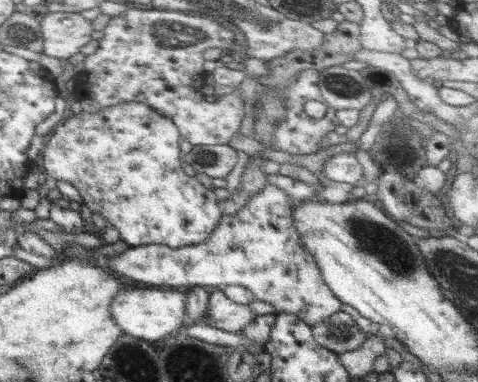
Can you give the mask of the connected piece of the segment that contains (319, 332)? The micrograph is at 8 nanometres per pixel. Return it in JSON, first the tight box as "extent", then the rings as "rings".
{"extent":[311,311,366,356],"rings":[[[342,311],[330,314],[311,326],[312,338],[336,356],[360,348],[366,336],[362,334],[350,315]]]}

